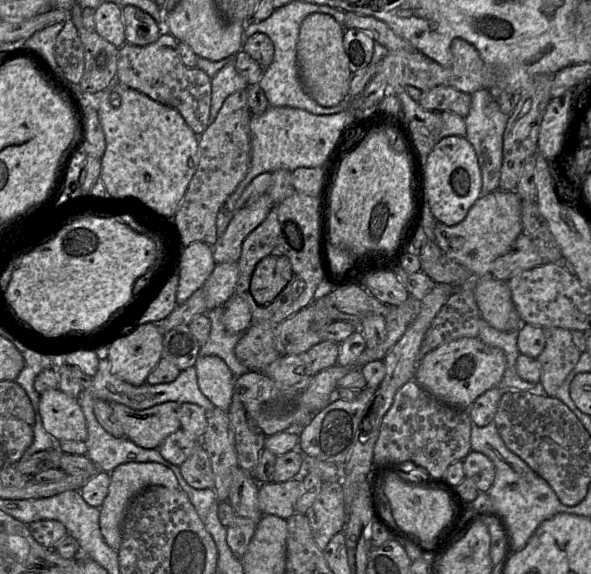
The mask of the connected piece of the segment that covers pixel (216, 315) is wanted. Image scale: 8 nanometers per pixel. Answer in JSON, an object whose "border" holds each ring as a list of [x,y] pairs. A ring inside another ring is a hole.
{"border":[[[224,306],[207,310],[206,313],[211,320],[211,331],[208,340],[200,346],[202,356],[216,355],[223,359],[234,377],[249,371],[243,366],[235,355],[235,346],[242,334],[231,334],[224,328],[222,316]]]}

